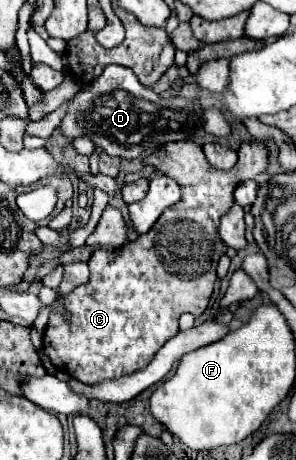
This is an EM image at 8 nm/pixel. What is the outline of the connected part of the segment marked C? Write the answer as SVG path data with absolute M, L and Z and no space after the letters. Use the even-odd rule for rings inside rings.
M194 141L166 143L166 145L162 145L156 153L148 155L148 157L146 157L146 165L154 165L154 167L156 167L158 171L162 171L164 175L172 177L172 179L182 187L182 199L180 199L176 205L168 207L168 209L160 215L160 219L154 223L154 227L152 227L148 233L140 235L136 241L132 241L132 243L128 243L126 247L122 247L122 249L118 249L118 251L112 251L112 253L110 253L110 251L104 251L104 249L98 249L98 251L92 253L92 257L90 257L90 261L88 261L88 265L90 265L90 283L86 283L86 285L82 285L82 287L76 287L72 293L68 293L68 295L62 297L64 307L66 307L66 313L72 317L70 323L64 321L64 315L62 315L62 313L52 313L52 315L50 315L48 327L46 327L46 331L44 331L44 353L50 357L50 361L52 361L60 371L74 371L74 375L68 373L68 375L74 377L74 379L78 379L78 381L82 381L82 383L86 383L86 385L98 385L98 383L102 383L102 381L106 381L106 379L116 379L116 377L122 377L122 375L130 375L130 373L138 371L140 367L148 365L150 359L152 359L152 355L156 355L156 351L158 351L170 337L174 337L174 335L178 333L178 319L180 319L182 313L204 313L206 307L208 307L210 295L212 295L212 285L214 285L214 279L216 279L216 265L218 265L218 259L220 259L222 253L226 253L226 245L224 245L222 239L218 237L218 221L220 221L220 217L228 211L228 207L232 207L232 203L234 203L234 189L238 187L238 183L248 181L248 179L254 179L256 175L260 175L260 173L266 169L266 155L268 155L268 149L266 149L262 143L244 143L244 145L238 149L238 163L236 163L230 171L218 171L218 169L210 167L208 161L206 161L206 157L204 157L204 153L202 153L202 147L196 145Z

